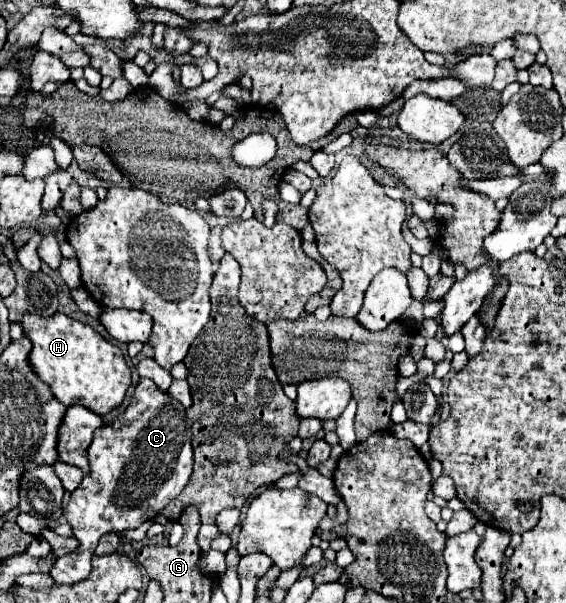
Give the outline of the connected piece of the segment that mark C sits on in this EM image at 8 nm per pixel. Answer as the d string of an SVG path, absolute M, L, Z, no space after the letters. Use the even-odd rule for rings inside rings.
M139 379L129 407L111 423L99 427L89 445L89 473L71 493L67 523L79 539L79 549L55 561L49 575L59 585L73 585L91 573L91 557L101 535L137 529L157 515L187 485L193 471L191 419L169 393L159 391L151 379Z

